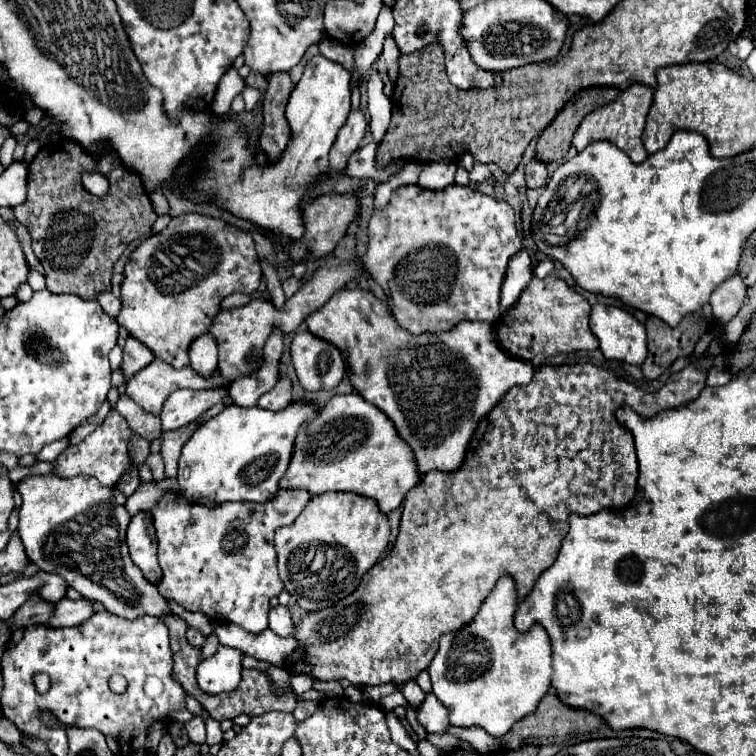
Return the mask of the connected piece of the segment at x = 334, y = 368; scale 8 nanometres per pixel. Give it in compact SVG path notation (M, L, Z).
M300 331L292 339L292 365L306 391L334 389L344 375L344 355L332 343Z

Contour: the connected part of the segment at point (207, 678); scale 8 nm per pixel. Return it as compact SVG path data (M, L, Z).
M220 645L212 657L204 659L198 665L196 679L200 689L206 693L222 693L236 689L242 673L242 657L244 653L240 649Z

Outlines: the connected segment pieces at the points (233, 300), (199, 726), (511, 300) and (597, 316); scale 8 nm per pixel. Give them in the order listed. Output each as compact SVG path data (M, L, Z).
M228 295L224 297L224 301L220 303L222 309L230 309L230 307L242 307L250 301L250 295Z
M194 717L190 723L188 723L188 737L192 743L198 743L202 745L206 741L206 731L204 731L204 721L202 717Z
M520 249L520 253L512 257L512 261L508 263L508 273L504 277L504 285L500 291L500 311L502 313L506 313L518 301L520 293L524 291L532 275L534 275L534 269L532 269L530 257L526 249Z
M596 303L590 313L590 329L600 341L606 359L642 365L646 359L646 331L630 313L614 305Z

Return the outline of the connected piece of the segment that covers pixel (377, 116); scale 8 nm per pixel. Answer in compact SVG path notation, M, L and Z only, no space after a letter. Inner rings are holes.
M372 69L368 79L368 113L370 113L370 131L376 143L382 141L386 135L386 129L390 125L390 111L392 103L384 95L384 83L378 77L378 71Z

